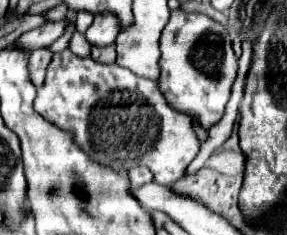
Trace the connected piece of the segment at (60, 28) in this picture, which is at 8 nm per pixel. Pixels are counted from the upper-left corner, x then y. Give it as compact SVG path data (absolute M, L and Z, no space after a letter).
M68 17L62 19L62 21L56 21L56 23L46 21L46 23L40 25L38 29L32 29L32 31L24 33L24 35L16 41L16 45L18 45L20 49L28 49L28 51L38 49L38 47L48 47L48 45L52 45L58 37L64 35L68 23L70 23Z

